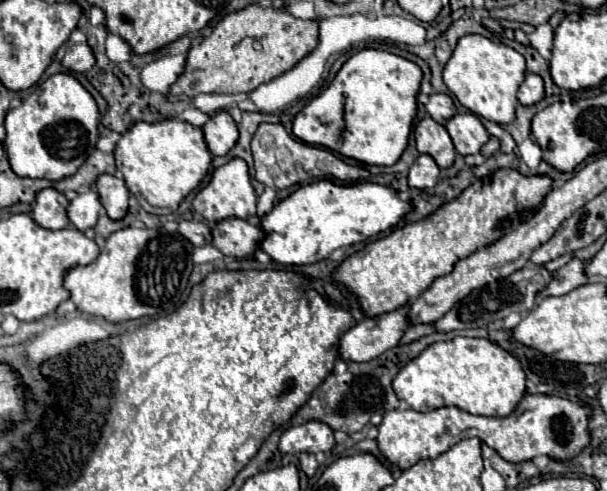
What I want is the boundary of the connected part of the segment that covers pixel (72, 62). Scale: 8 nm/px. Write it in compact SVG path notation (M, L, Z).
M82 43L82 45L70 45L64 53L64 59L62 59L62 65L74 73L86 73L94 67L94 55L92 55L92 49Z

